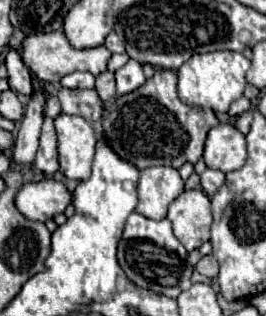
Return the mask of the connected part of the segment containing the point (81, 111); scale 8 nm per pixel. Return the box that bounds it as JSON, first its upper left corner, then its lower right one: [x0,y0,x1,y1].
[58,88,104,122]

